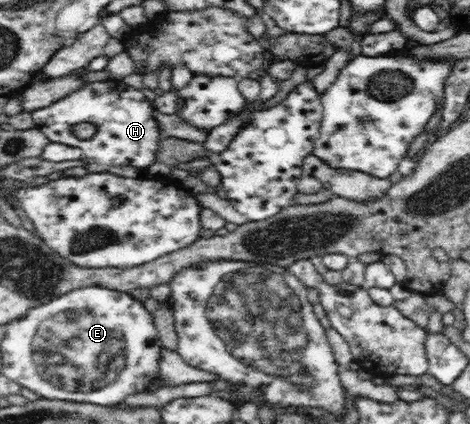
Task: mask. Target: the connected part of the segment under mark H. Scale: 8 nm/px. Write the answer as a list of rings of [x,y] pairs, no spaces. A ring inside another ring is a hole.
[[[125,83],[87,84],[43,108],[30,114],[35,129],[41,131],[53,143],[83,150],[84,157],[89,161],[107,167],[131,165],[139,169],[148,168],[156,161],[158,143],[164,135],[159,130],[157,120],[153,118],[151,103],[140,90]],[[79,123],[94,125],[97,133],[89,139],[77,138],[72,129]]]

